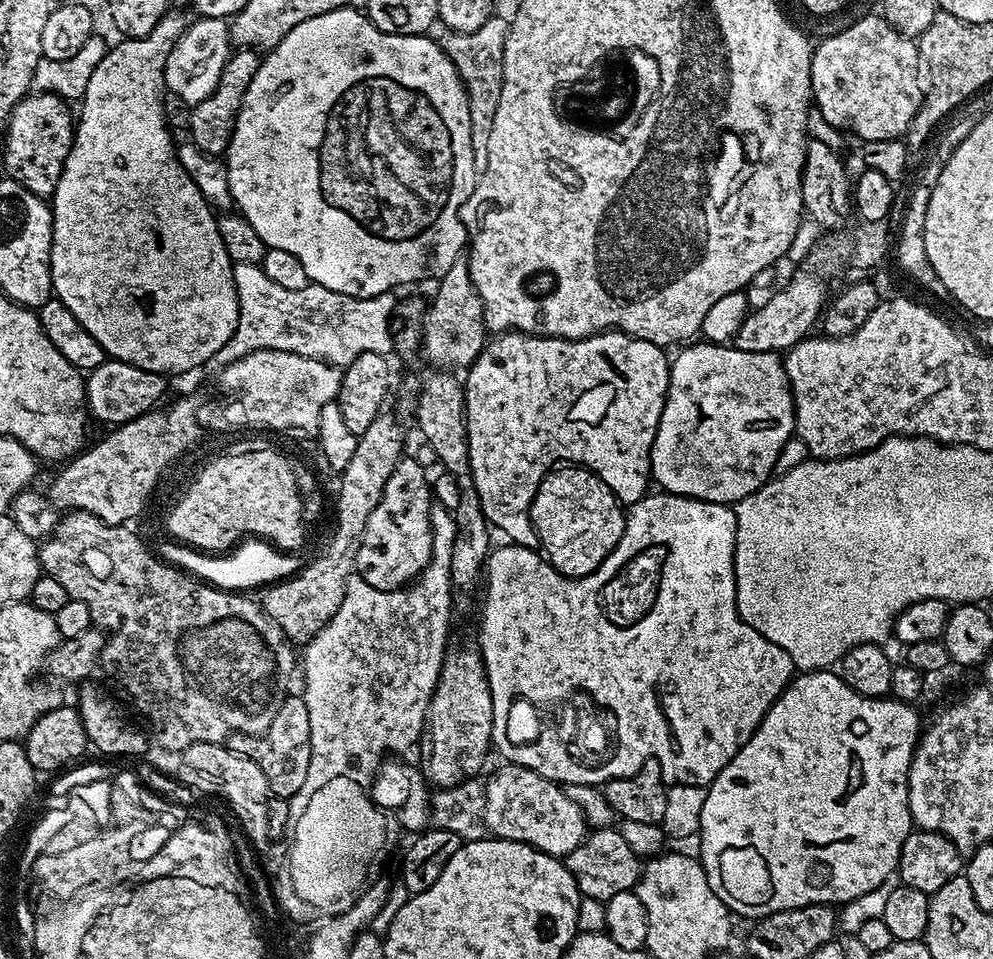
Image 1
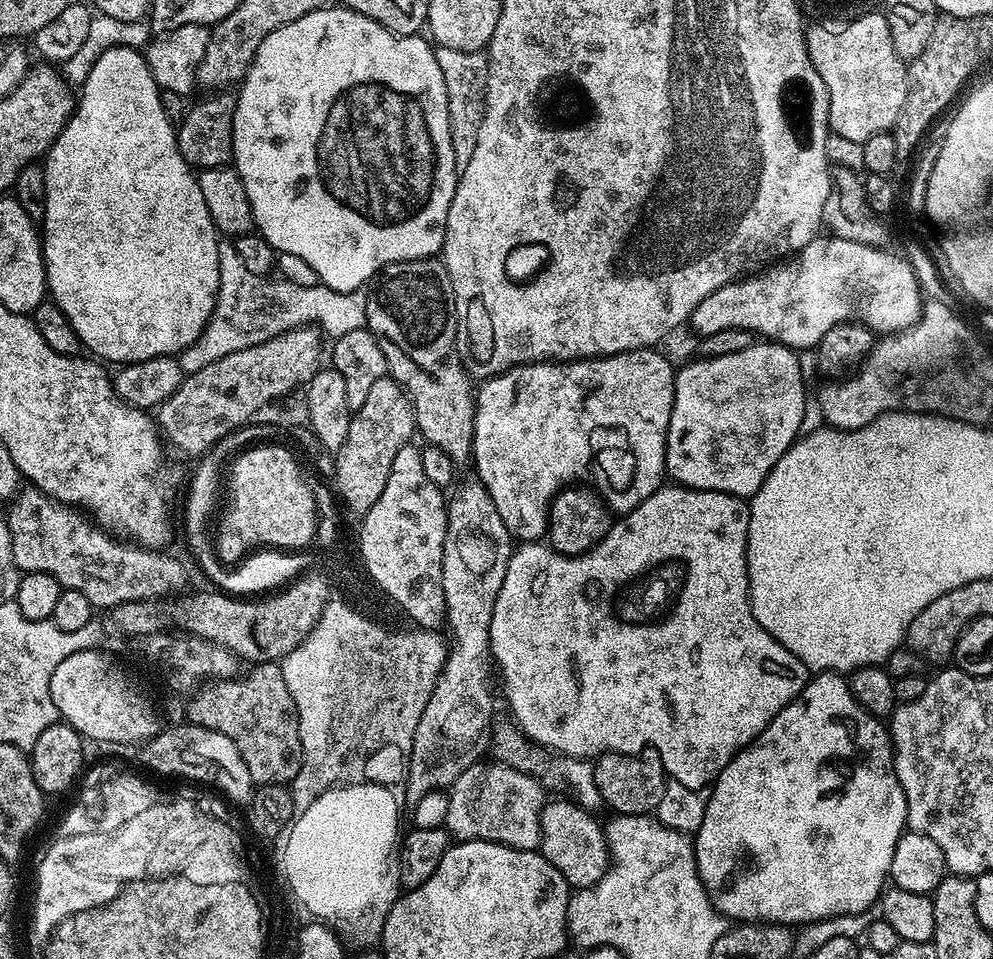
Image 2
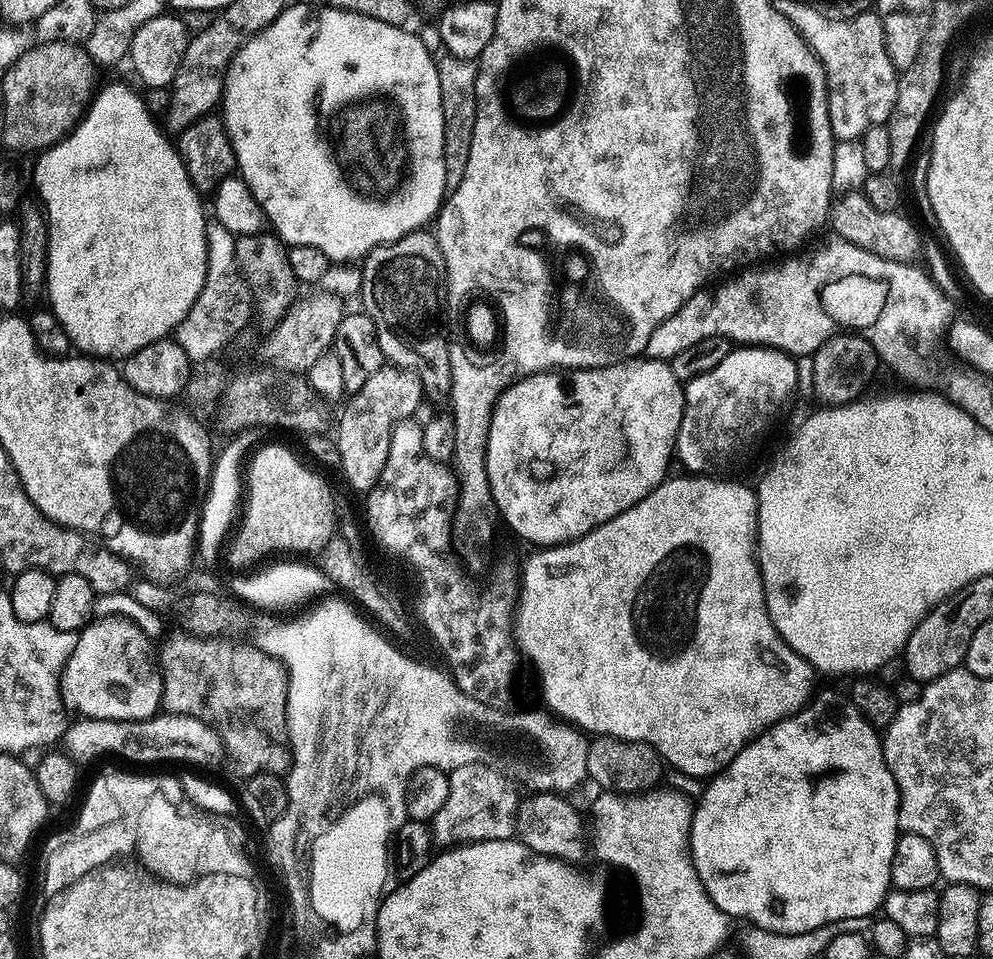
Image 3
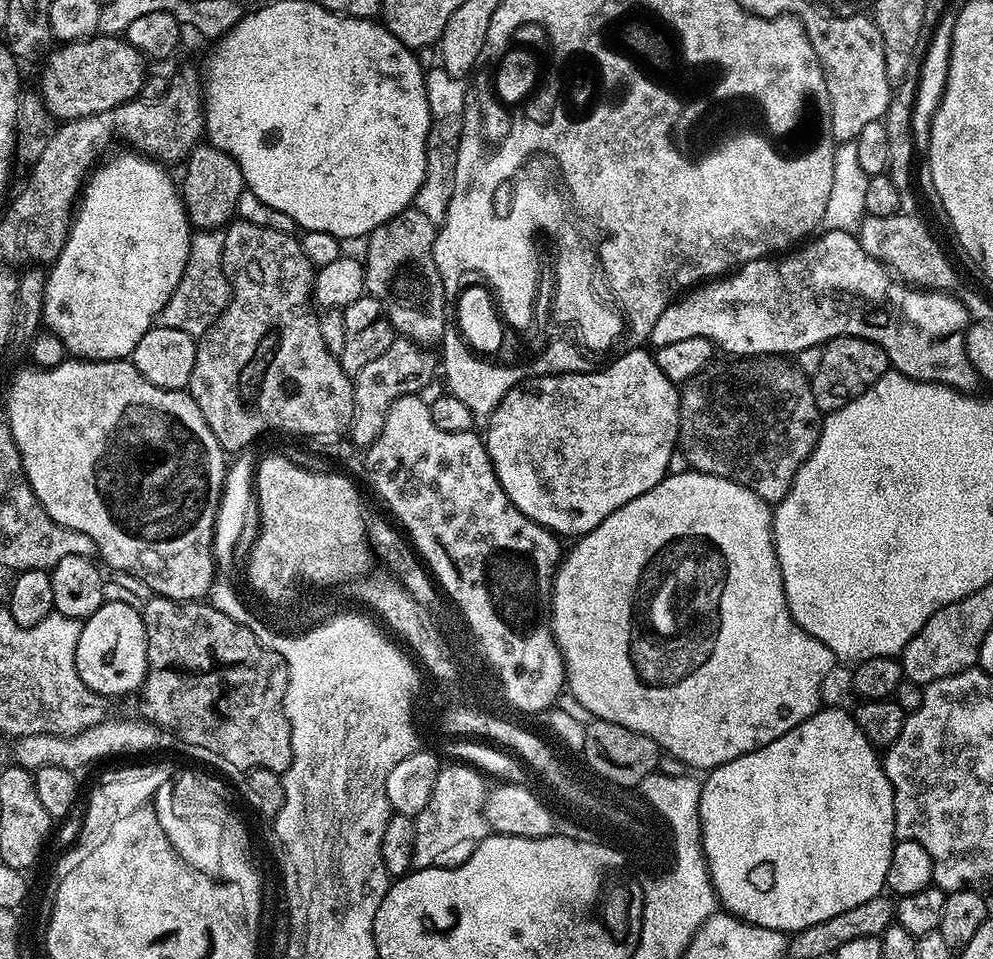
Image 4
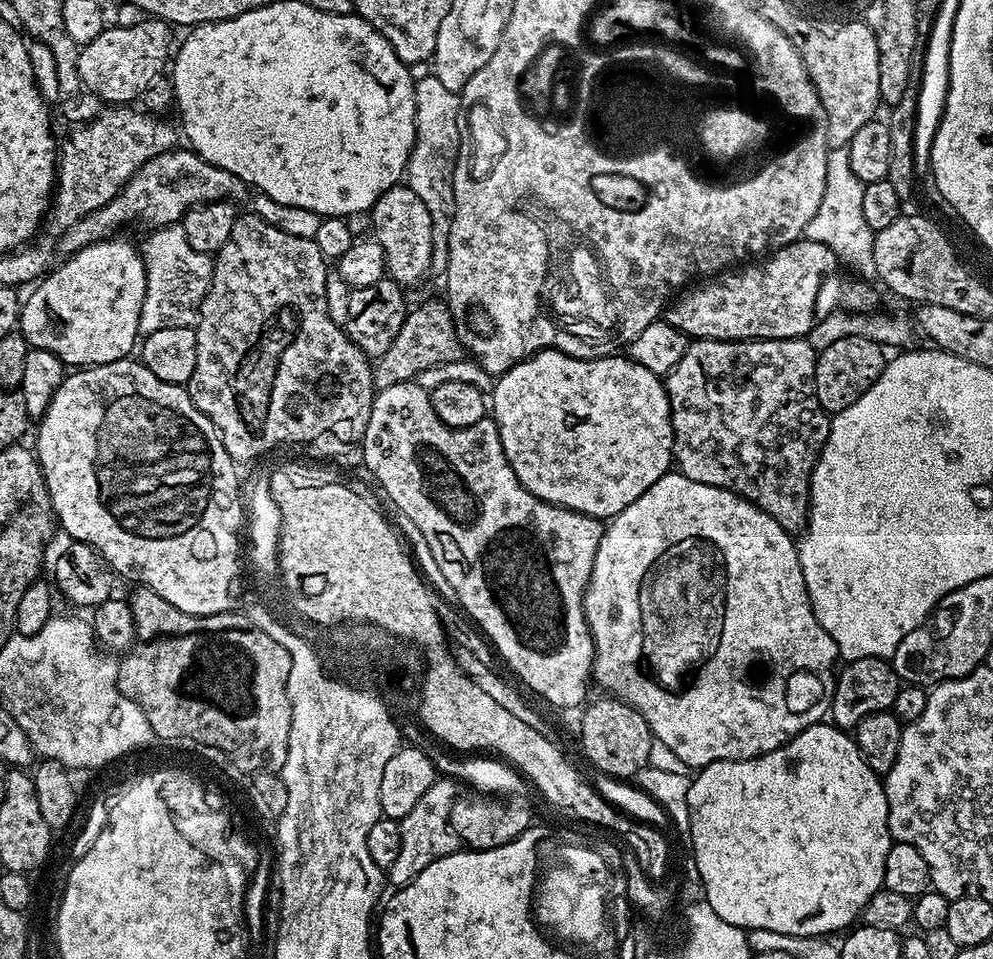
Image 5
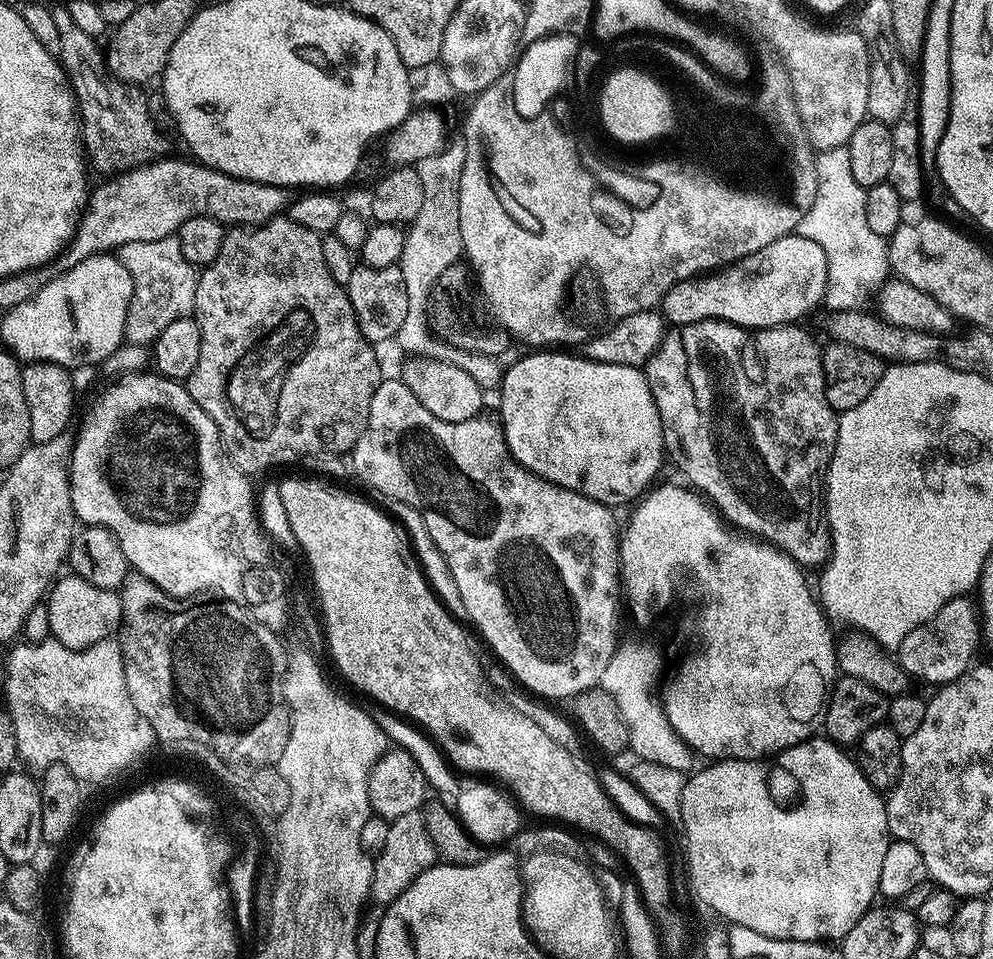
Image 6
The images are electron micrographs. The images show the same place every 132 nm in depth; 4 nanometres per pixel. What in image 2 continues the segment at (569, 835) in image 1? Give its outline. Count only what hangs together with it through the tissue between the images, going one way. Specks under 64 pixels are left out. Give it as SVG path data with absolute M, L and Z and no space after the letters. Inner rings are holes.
M478 762L453 782L448 792L450 810L444 823L457 841L485 840L518 850L534 852L540 846L540 815L546 791L538 779L512 769L510 765Z

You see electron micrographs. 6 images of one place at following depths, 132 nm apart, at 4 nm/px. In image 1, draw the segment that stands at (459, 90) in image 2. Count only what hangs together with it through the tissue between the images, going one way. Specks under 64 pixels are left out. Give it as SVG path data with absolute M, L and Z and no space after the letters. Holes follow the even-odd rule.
M493 14L489 20L482 22L478 30L473 32L447 33L448 37L442 40L442 47L445 54L454 62L458 70L460 80L464 84L464 93L468 96L470 112L470 146L474 146L474 170L477 174L484 171L486 167L486 149L490 147L490 126L494 126L494 110L498 110L498 94L502 94L502 54L506 46L506 34L508 33L509 21L500 17L500 14Z

